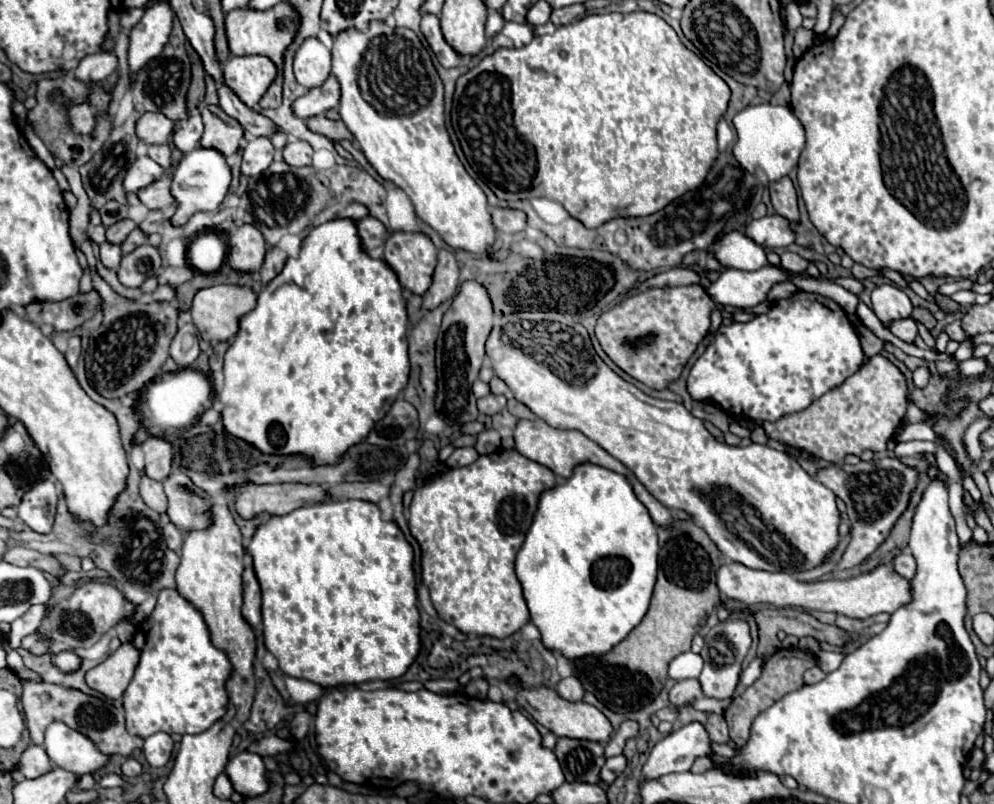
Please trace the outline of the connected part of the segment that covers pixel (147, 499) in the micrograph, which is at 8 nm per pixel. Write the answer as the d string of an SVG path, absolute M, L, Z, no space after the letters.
M145 476L141 478L141 498L143 502L153 508L155 512L163 514L167 512L167 498L165 498L165 492L163 492L163 486L161 482L157 480L147 480Z

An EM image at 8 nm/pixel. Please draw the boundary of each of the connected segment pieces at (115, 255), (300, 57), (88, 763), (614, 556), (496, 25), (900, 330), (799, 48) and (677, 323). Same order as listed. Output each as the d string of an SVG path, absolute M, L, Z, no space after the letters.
M99 244L99 260L103 262L105 268L109 270L117 270L119 262L121 262L121 248L115 244Z
M305 38L293 58L293 72L299 84L315 88L331 74L331 50L317 38Z
M53 722L47 726L43 748L55 766L65 768L77 776L97 772L109 762L109 756L103 754L91 738L63 722Z
M585 462L575 466L569 478L543 490L533 524L515 560L515 572L523 586L531 622L539 628L543 644L559 650L569 660L609 652L643 620L649 608L657 576L657 554L657 526L627 476Z
M491 12L489 18L487 18L487 36L489 38L495 36L503 28L503 24L505 24L505 20L503 20L501 12Z
M913 318L893 320L893 322L889 324L889 330L891 330L897 338L901 338L901 340L905 340L905 342L913 342L915 336L917 336L917 326L915 326Z
M799 28L799 30L795 32L793 54L799 58L811 44L813 44L813 32L811 32L811 30L805 30L805 28Z
M677 286L677 288L663 288L663 290L649 288L645 292L629 296L627 300L623 300L609 312L601 314L597 320L597 326L595 326L595 336L601 344L601 348L605 350L605 354L623 372L627 372L631 378L643 382L649 388L661 390L671 380L679 378L683 366L687 364L687 360L695 352L697 344L707 334L707 330L711 326L709 316L711 316L713 306L715 306L715 302L711 300L711 296L705 292L703 286Z

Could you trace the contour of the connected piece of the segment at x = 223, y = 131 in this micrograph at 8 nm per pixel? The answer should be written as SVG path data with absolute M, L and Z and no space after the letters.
M205 106L201 116L205 124L201 148L219 150L223 156L235 154L243 140L243 128L239 128L239 122L231 120L231 116L227 116L219 106Z

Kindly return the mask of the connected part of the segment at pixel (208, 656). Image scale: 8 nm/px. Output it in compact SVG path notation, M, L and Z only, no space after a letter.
M165 588L159 592L155 610L145 624L147 632L139 648L139 664L123 692L127 732L141 738L155 732L205 732L227 712L229 694L225 682L233 672L229 656L213 646L203 614L177 590Z

